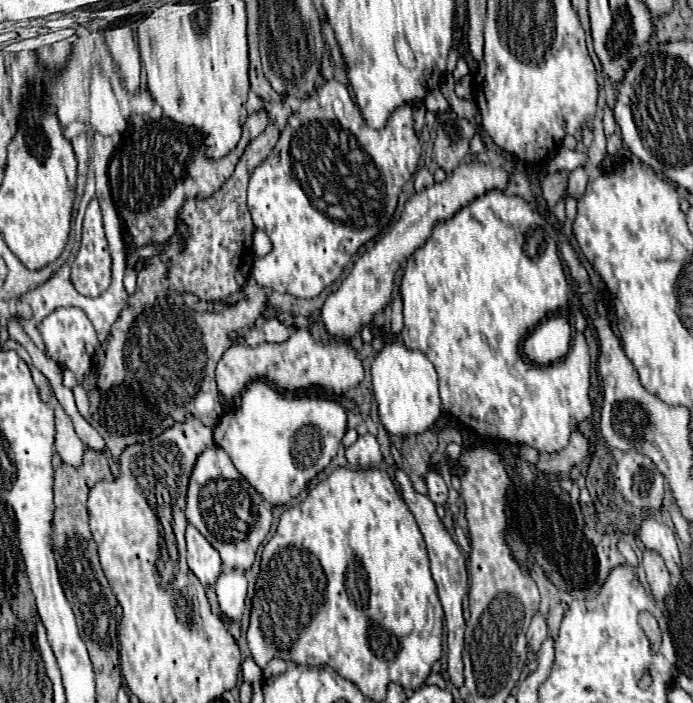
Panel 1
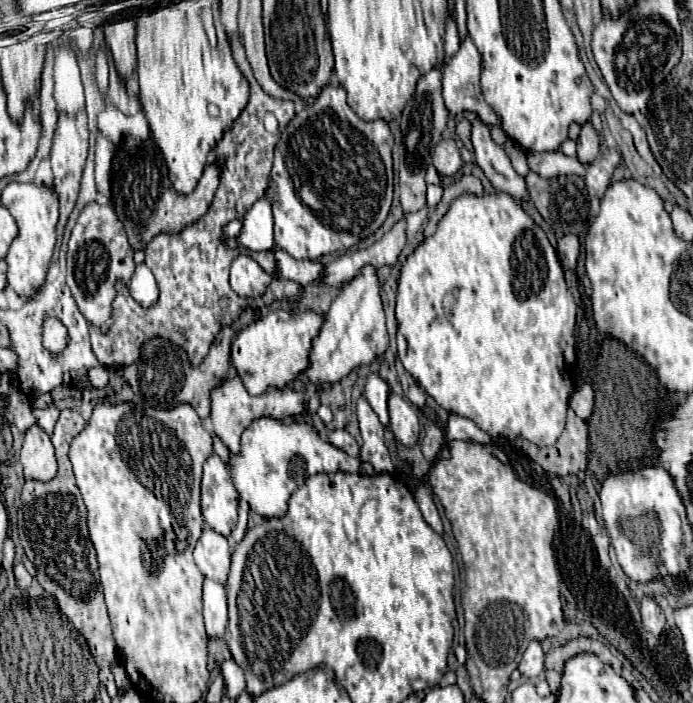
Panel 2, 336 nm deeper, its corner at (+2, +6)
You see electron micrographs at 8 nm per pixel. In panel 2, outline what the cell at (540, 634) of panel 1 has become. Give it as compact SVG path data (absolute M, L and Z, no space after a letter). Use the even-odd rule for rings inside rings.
M532 640L528 644L518 670L526 678L536 678L540 672L544 672L544 652L542 652L542 646L540 646L540 640Z

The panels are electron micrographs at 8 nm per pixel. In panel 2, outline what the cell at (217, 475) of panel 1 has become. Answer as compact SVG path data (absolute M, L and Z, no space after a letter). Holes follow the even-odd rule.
M212 454L204 462L202 516L222 536L228 536L238 520L238 492L218 454Z

